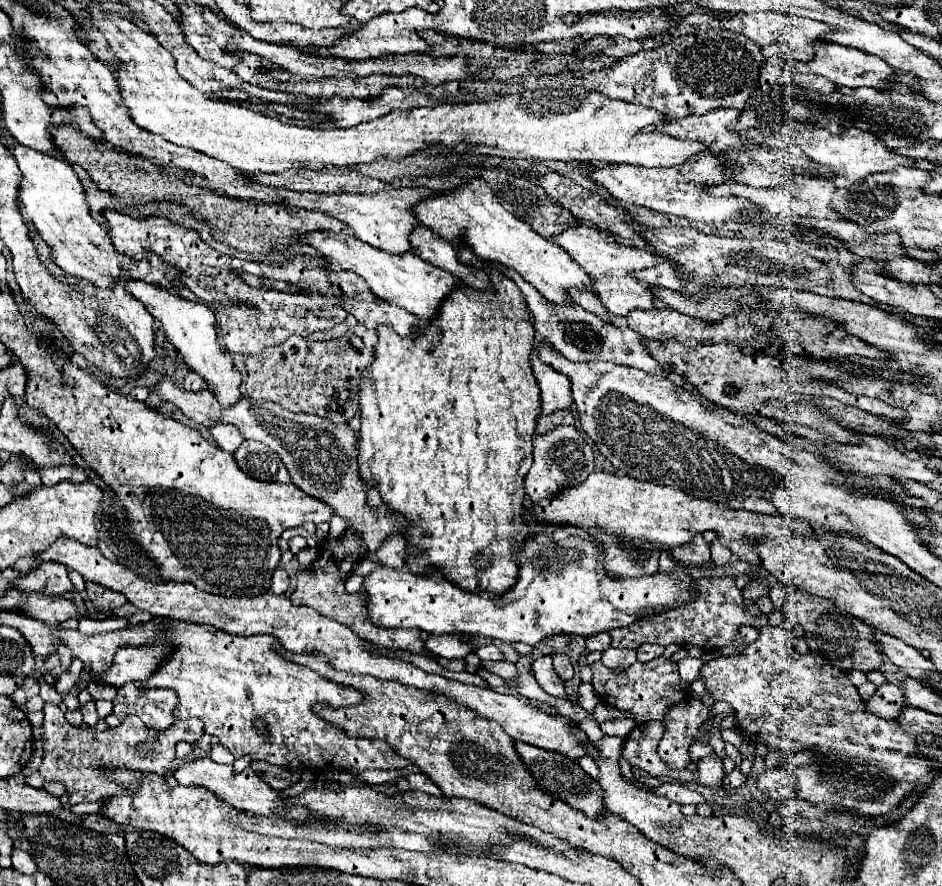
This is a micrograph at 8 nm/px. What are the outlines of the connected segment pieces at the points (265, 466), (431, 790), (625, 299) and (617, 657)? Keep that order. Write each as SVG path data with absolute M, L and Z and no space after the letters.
M245 440L233 454L241 470L265 482L291 482L283 460L261 442Z
M409 774L409 776L401 776L397 782L397 790L405 792L405 790L411 790L411 792L427 792L431 796L443 796L441 790L437 788L437 784L433 784L429 780L429 776L425 774Z
M581 224L575 228L567 228L561 234L553 238L555 244L565 248L565 252L587 272L595 278L595 284L591 286L593 292L599 294L603 304L607 306L609 312L617 316L627 316L635 308L655 308L657 300L653 300L653 292L649 292L649 286L633 276L637 270L653 268L661 262L661 256L649 252L649 250L639 250L639 248L627 248L625 244L617 244L613 236L605 236L605 232L597 232L591 224Z
M607 648L601 658L607 668L629 668L635 660L637 654L631 648Z

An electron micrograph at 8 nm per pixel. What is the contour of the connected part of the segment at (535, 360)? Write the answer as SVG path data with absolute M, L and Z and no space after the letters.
M537 350L531 352L531 368L535 372L535 380L541 390L541 406L547 406L547 414L555 410L565 410L571 408L573 398L571 398L571 384L569 378L555 368L549 368L539 356Z

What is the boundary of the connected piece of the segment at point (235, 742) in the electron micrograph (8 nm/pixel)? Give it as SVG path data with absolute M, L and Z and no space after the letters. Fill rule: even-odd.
M169 618L137 622L115 632L99 632L91 636L81 634L79 630L61 628L59 622L53 624L53 630L57 640L83 662L83 668L93 668L93 672L107 672L109 664L113 664L117 648L123 648L125 644L141 646L159 644L161 640L173 644L169 660L165 660L165 664L161 664L161 668L157 668L157 672L153 672L143 686L175 690L179 698L173 712L175 720L193 716L201 718L205 732L217 736L235 758L247 754L251 760L265 760L269 764L313 774L369 768L403 770L411 764L403 756L397 756L397 752L393 752L393 748L389 748L383 740L351 738L341 732L341 728L321 720L321 716L313 712L317 704L327 704L333 708L353 706L365 700L365 694L357 688L347 688L345 684L323 678L297 662L285 660L275 650L275 646L281 644L277 644L273 636L229 634L207 624ZM255 716L261 716L267 722L271 742L263 742L263 738L253 734L251 720Z

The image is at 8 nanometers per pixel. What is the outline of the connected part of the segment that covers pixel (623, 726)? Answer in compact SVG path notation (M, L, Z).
M621 718L621 720L609 720L601 724L601 730L607 736L619 736L619 738L627 738L629 732L635 728L635 720L629 718Z

